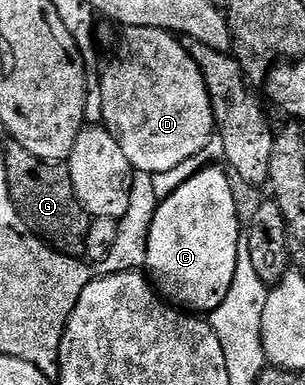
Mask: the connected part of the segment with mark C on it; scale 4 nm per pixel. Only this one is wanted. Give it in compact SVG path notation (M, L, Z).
M201 166L200 172L190 177L190 181L174 189L174 193L165 199L159 200L159 207L149 229L144 267L152 270L150 279L155 290L169 304L192 313L211 313L218 309L218 305L222 305L222 301L226 301L226 293L230 293L238 265L238 249L242 246L242 219L236 216L233 180L228 180L224 176L225 168L220 167Z

